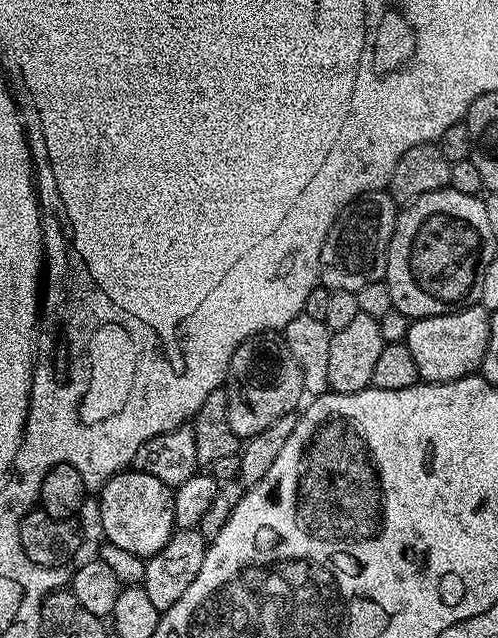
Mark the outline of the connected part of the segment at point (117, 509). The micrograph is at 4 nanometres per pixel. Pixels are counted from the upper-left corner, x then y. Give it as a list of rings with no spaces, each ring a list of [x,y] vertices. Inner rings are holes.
[[[117,472],[103,485],[98,497],[98,516],[102,519],[102,532],[106,535],[105,539],[120,546],[120,550],[149,558],[164,550],[176,531],[171,485],[160,482],[160,478],[156,478],[151,472]]]

